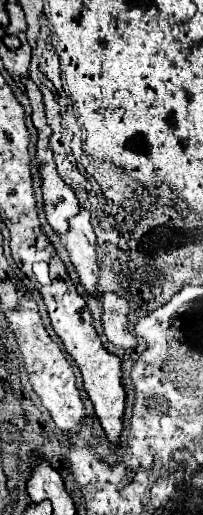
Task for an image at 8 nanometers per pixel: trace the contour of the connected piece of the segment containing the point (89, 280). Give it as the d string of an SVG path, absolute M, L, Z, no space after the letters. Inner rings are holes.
M82 208L78 216L70 220L70 230L66 234L60 234L62 244L70 252L70 260L80 276L80 284L96 296L96 284L100 276L100 266L98 266L98 240L90 224L90 214Z

